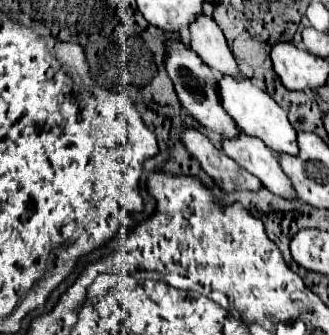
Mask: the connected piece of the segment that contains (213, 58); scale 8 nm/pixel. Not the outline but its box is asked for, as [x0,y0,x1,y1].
[191,17,239,79]

